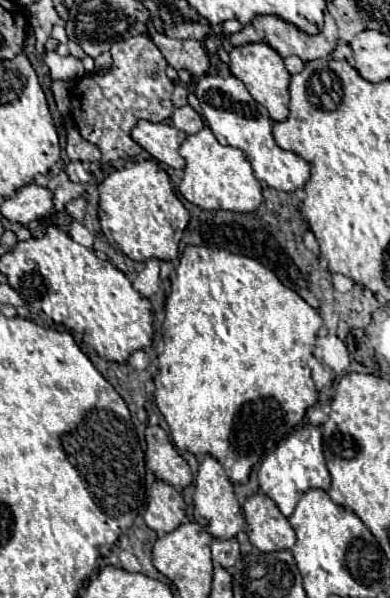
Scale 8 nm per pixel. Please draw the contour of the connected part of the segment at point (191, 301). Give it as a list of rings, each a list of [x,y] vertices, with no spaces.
[[[187,246],[181,256],[181,262],[170,277],[170,282],[171,294],[167,296],[167,302],[165,302],[165,322],[163,322],[163,344],[165,346],[163,346],[163,352],[159,354],[159,374],[155,378],[155,404],[159,406],[165,422],[169,424],[171,438],[179,450],[191,452],[195,456],[209,454],[225,468],[233,484],[247,484],[251,468],[257,462],[261,462],[267,454],[271,454],[277,442],[285,440],[293,432],[295,424],[303,420],[305,410],[309,406],[317,404],[317,390],[311,380],[311,368],[307,362],[313,356],[311,352],[315,348],[315,338],[321,328],[321,318],[299,294],[283,286],[275,278],[275,274],[271,274],[271,270],[267,270],[265,266],[259,266],[259,262],[251,258],[243,258],[227,250],[213,250],[207,246]]]

